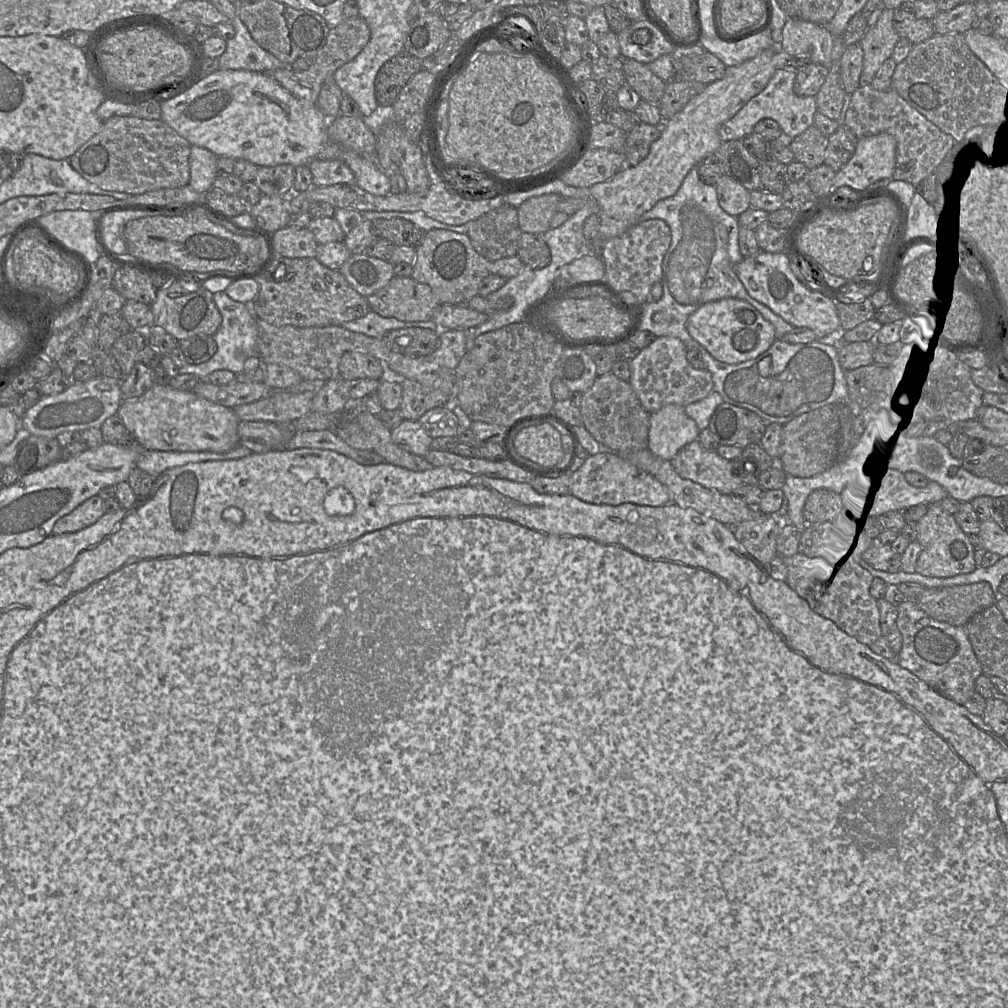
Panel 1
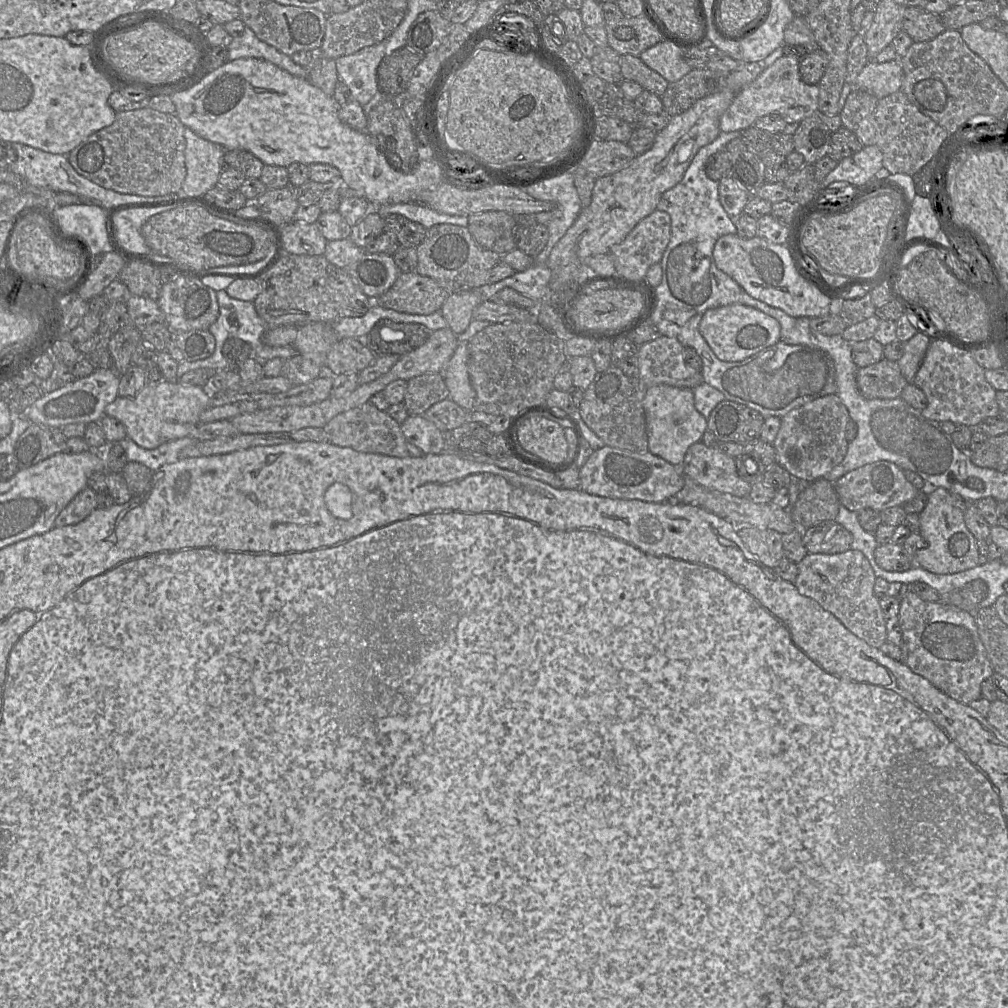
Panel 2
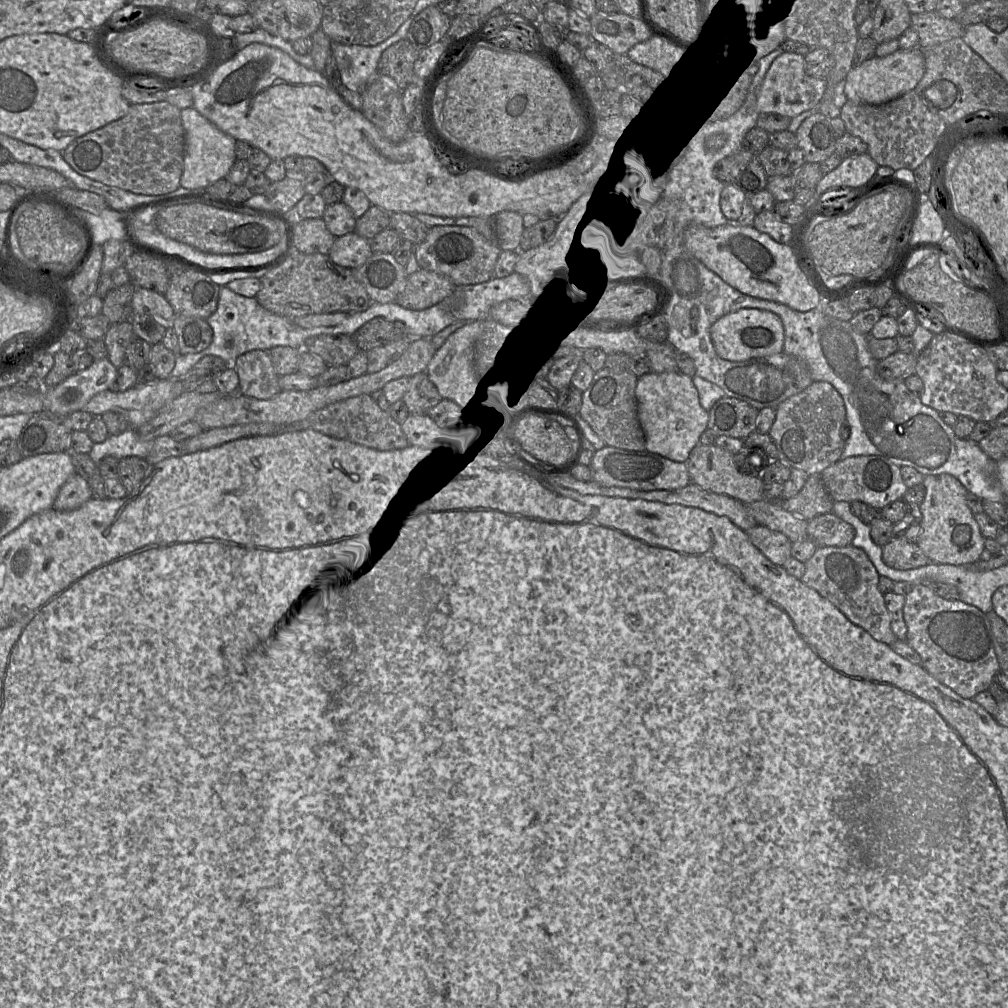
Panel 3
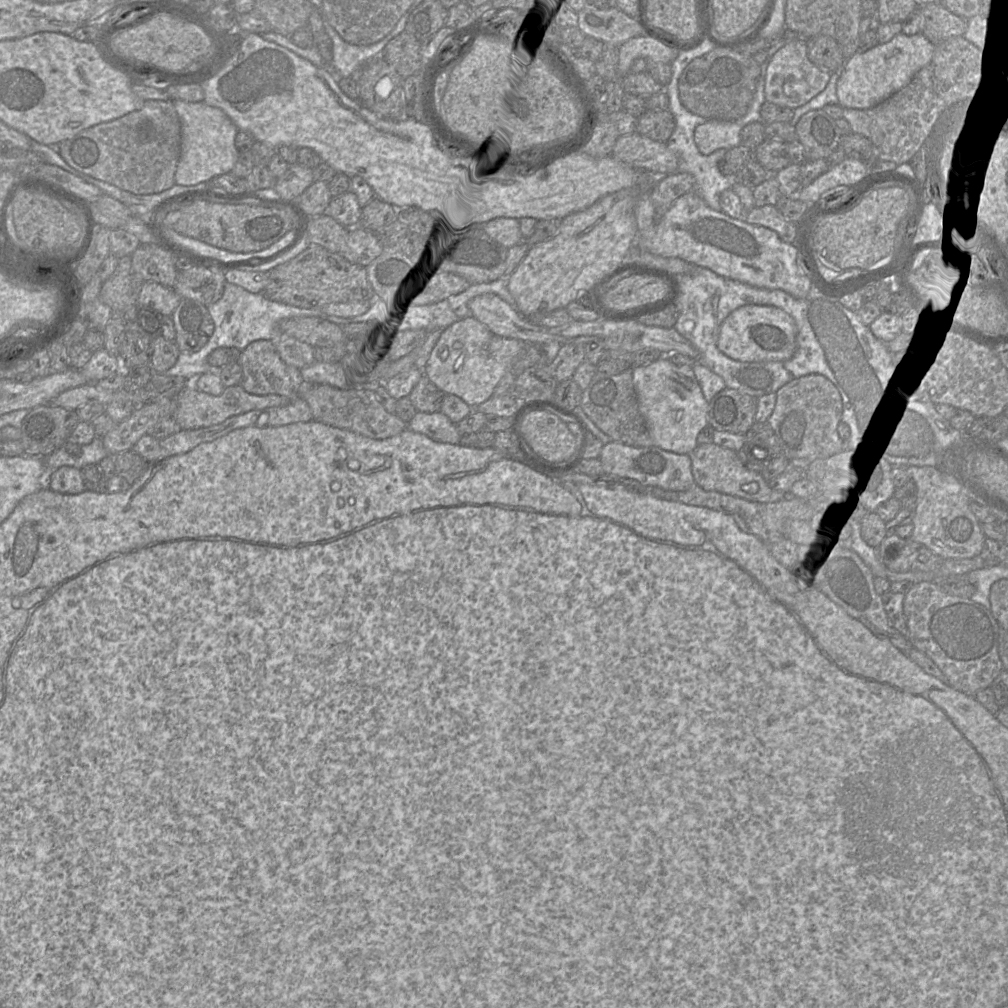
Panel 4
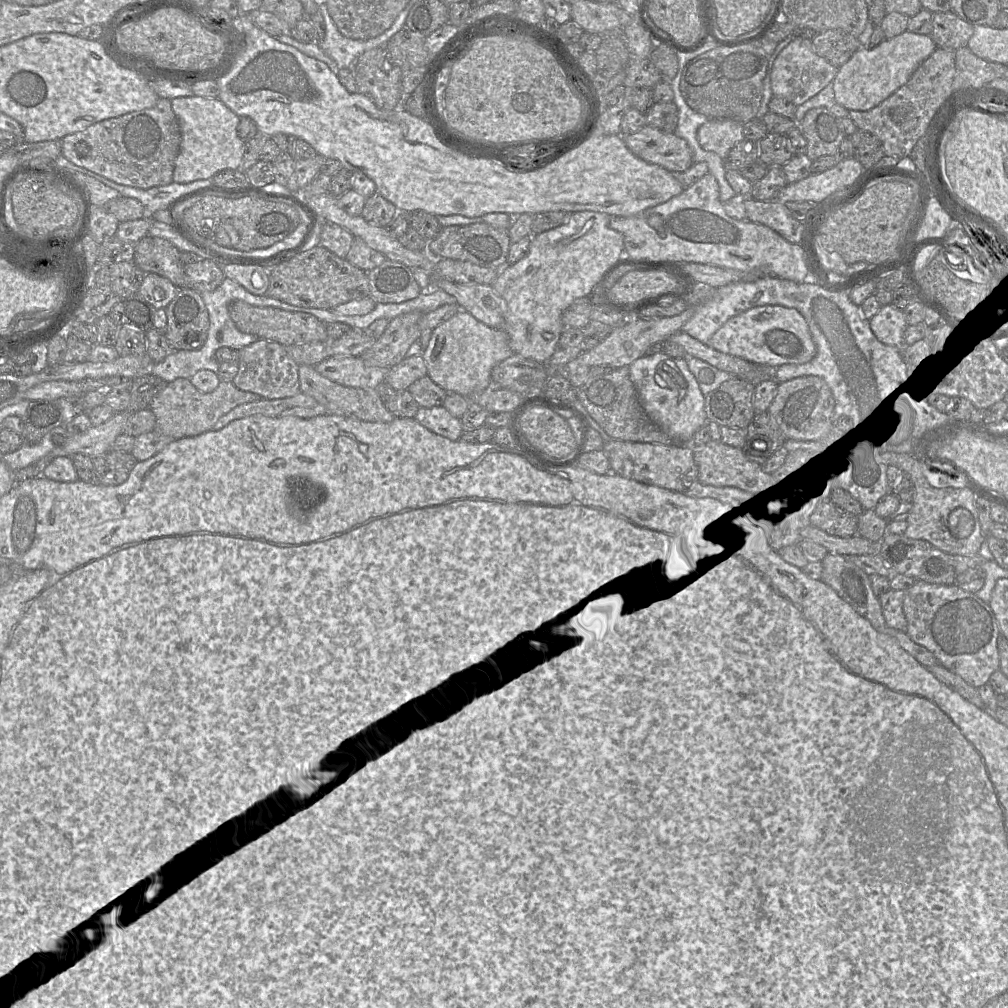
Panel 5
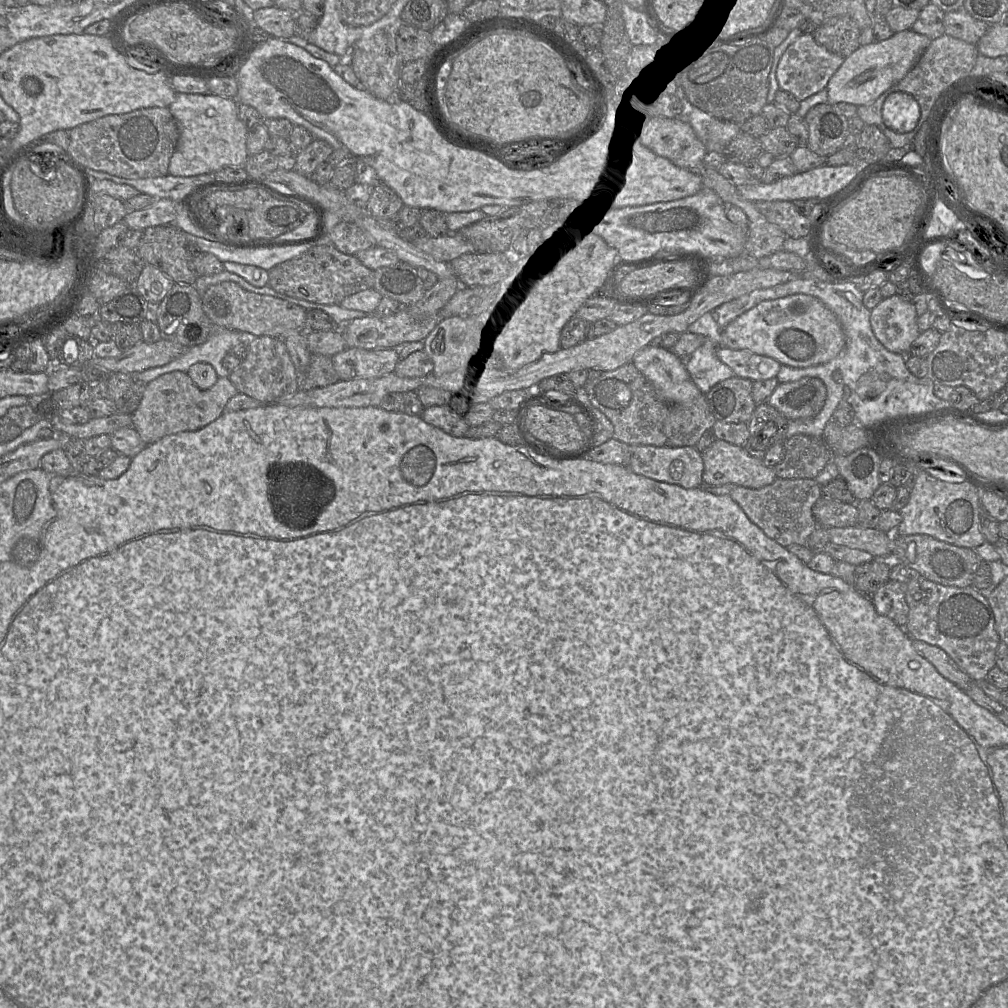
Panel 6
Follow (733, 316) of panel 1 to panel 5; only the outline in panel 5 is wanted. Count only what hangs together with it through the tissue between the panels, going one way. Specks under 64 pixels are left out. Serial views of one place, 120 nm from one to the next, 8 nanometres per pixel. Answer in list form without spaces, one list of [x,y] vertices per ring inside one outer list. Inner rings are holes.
[[[778,305],[753,307],[728,319],[706,345],[753,364],[769,365],[774,368],[784,364],[806,363],[816,352],[804,317],[794,308]]]

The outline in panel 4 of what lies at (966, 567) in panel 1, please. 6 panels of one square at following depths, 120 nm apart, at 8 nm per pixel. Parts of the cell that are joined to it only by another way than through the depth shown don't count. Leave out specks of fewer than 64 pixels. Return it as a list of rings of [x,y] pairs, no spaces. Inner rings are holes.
[[[906,466],[917,485],[917,507],[910,539],[929,548],[942,559],[971,559],[979,556],[986,536],[970,509],[970,491],[951,472],[932,466]]]

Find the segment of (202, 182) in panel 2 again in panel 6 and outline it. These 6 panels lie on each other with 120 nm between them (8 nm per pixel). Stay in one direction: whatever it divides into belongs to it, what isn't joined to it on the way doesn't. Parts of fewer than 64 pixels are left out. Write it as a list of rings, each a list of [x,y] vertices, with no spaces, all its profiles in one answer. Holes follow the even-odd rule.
[[[176,93],[168,108],[179,130],[179,139],[170,158],[168,174],[195,176],[215,173],[226,166],[245,167],[249,158],[248,128],[238,115],[236,100],[214,94]]]

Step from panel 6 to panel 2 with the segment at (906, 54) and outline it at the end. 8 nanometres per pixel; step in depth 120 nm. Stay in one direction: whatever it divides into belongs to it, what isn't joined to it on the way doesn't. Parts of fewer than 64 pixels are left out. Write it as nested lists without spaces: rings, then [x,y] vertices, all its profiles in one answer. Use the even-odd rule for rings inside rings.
[[[900,58],[878,63],[870,59],[856,78],[855,88],[883,98],[900,90],[903,69]]]

